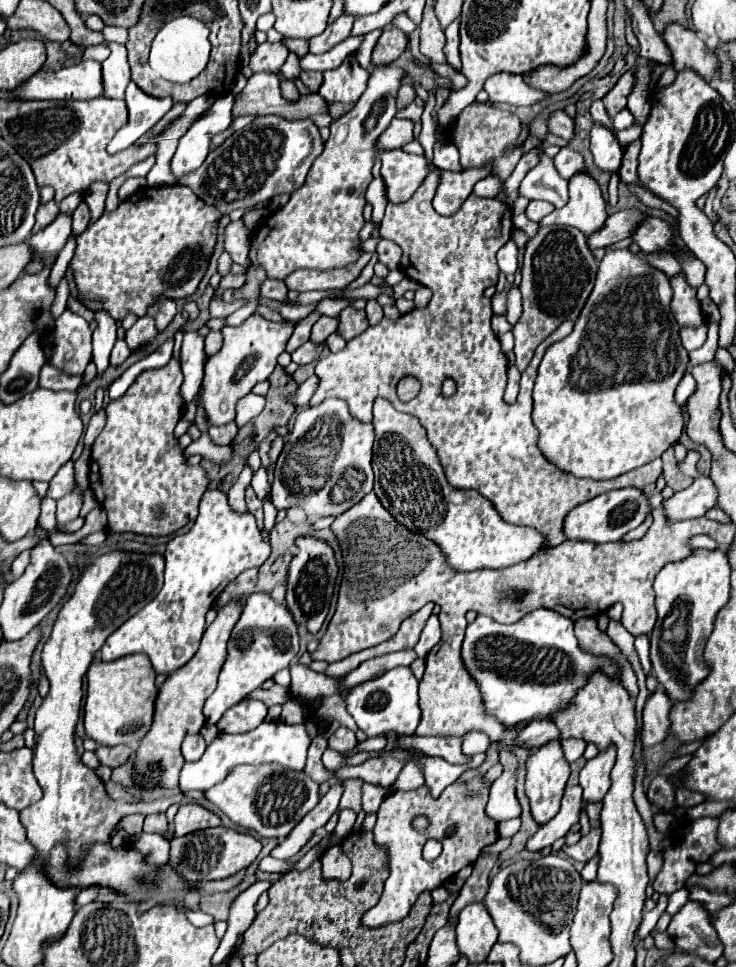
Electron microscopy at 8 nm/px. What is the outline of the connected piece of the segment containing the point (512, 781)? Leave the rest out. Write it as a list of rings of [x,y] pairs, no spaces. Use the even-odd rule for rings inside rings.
[[[500,748],[500,764],[504,770],[490,788],[490,800],[485,809],[488,816],[497,822],[518,818],[521,815],[520,802],[516,798],[518,760],[506,748]]]

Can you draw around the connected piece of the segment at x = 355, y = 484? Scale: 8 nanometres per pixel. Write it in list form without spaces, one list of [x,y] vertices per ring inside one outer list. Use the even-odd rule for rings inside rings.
[[[326,398],[318,406],[298,412],[274,466],[272,504],[278,510],[296,504],[308,518],[340,516],[372,490],[372,442],[374,426],[356,420],[342,398]]]

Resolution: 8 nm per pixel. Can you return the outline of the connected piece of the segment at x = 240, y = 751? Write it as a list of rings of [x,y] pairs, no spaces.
[[[262,722],[258,728],[244,732],[244,734],[218,734],[196,762],[186,762],[180,772],[180,790],[208,790],[220,780],[224,780],[224,774],[230,772],[234,766],[240,764],[268,764],[278,762],[292,770],[304,770],[306,766],[306,754],[310,746],[310,736],[306,732],[304,724],[284,724],[284,722]]]

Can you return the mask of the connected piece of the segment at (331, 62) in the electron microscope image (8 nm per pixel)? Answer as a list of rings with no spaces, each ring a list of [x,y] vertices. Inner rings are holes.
[[[350,36],[344,42],[336,44],[336,48],[330,48],[324,54],[306,54],[300,60],[300,66],[302,66],[302,70],[320,70],[320,72],[338,68],[350,54],[354,54],[354,50],[360,46],[360,42],[362,42],[362,38]]]

